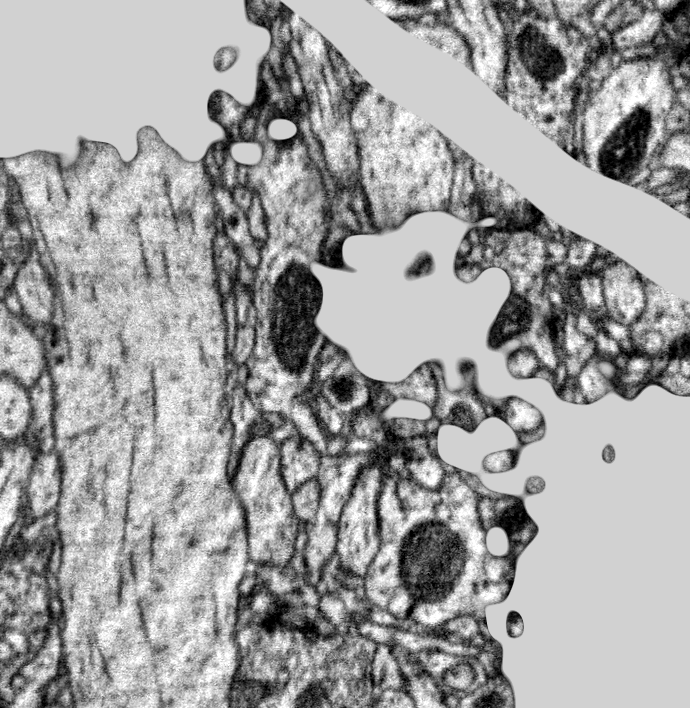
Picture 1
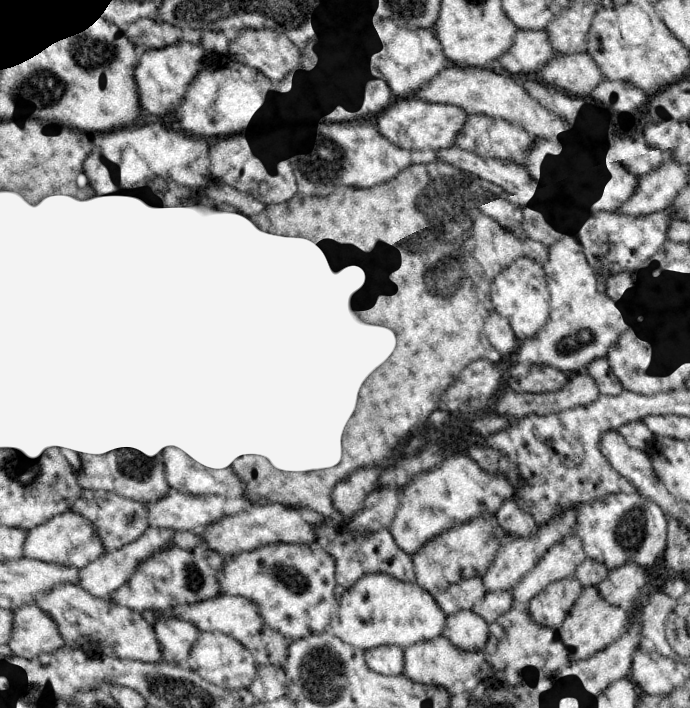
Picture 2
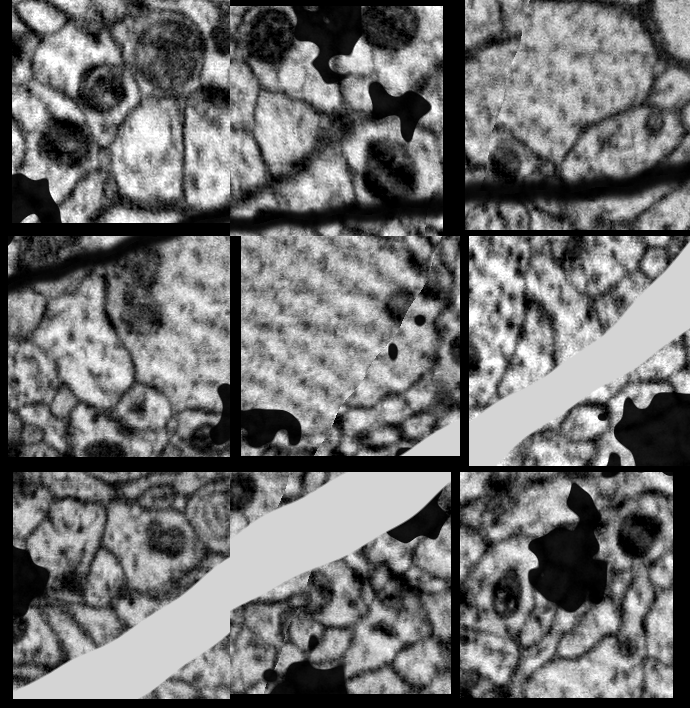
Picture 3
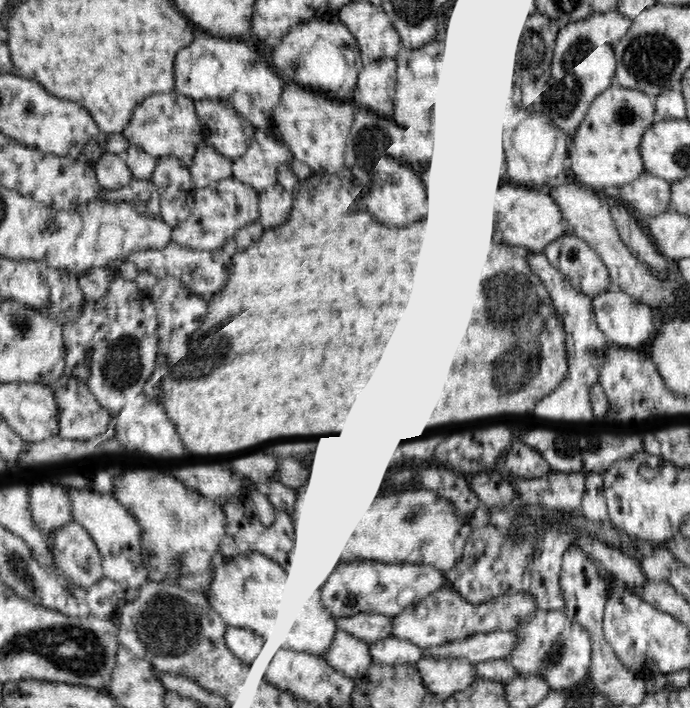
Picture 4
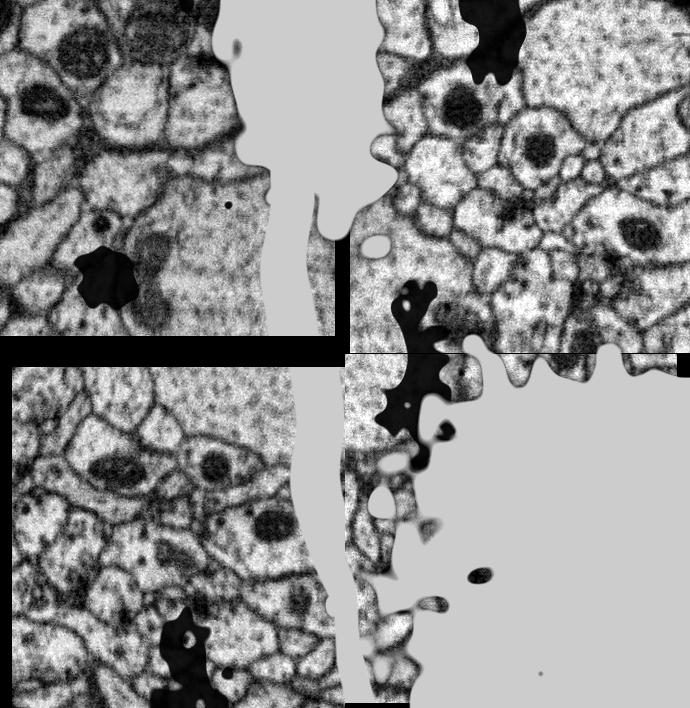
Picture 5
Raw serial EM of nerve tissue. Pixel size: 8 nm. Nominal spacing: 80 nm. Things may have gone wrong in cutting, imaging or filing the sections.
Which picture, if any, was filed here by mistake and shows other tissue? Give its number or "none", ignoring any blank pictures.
1

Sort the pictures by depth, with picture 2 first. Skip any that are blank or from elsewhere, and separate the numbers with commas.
2, 4, 5, 3

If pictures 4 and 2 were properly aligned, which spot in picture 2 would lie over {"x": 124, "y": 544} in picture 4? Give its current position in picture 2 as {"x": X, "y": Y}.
{"x": 261, "y": 626}

